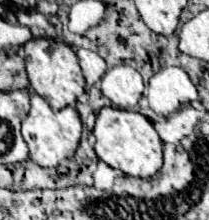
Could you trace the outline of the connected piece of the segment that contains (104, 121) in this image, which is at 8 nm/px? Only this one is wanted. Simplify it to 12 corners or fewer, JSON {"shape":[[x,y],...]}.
{"shape":[[103,107],[97,157],[125,175],[153,177],[163,141],[141,113]]}

